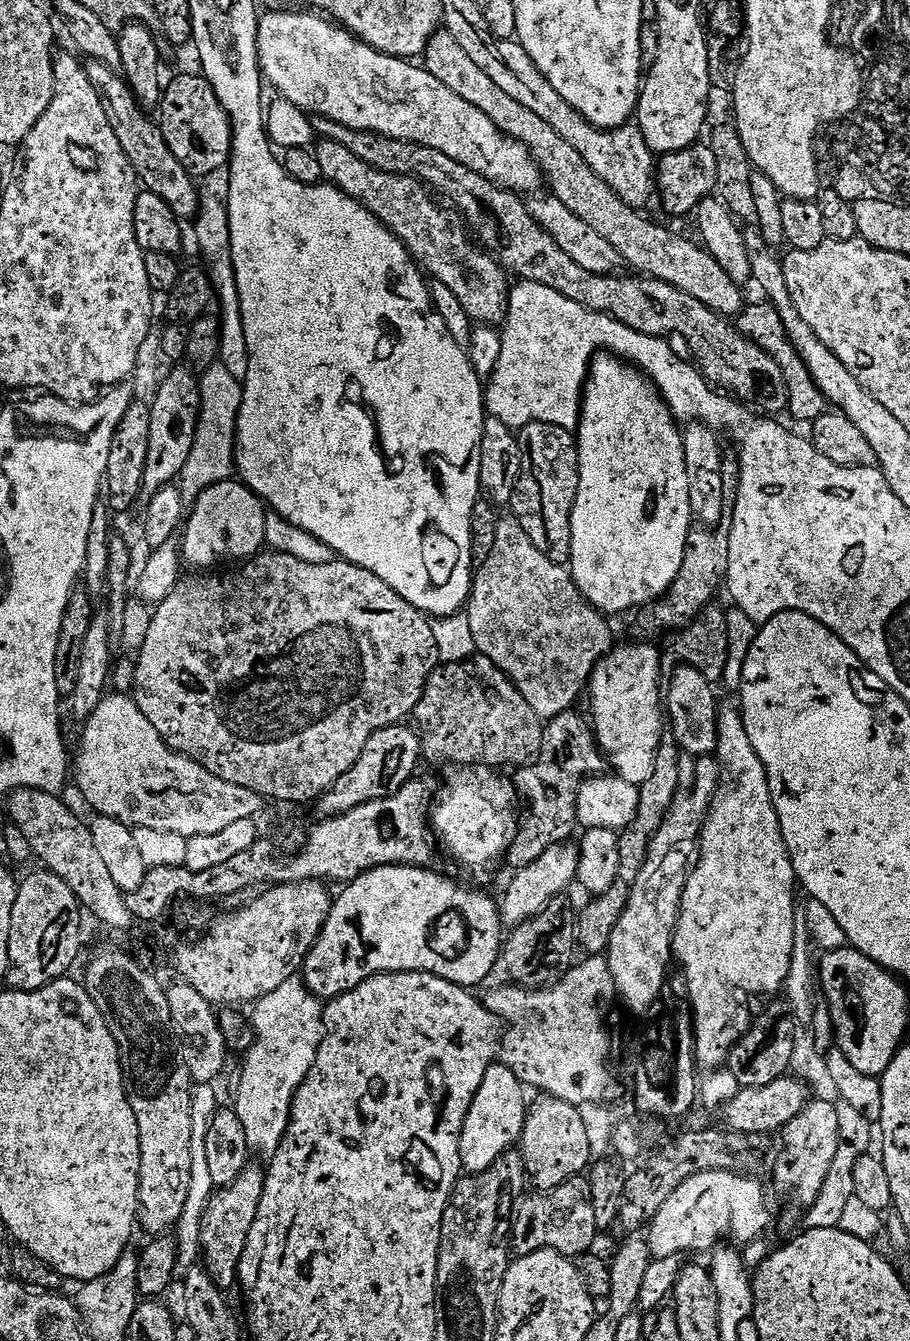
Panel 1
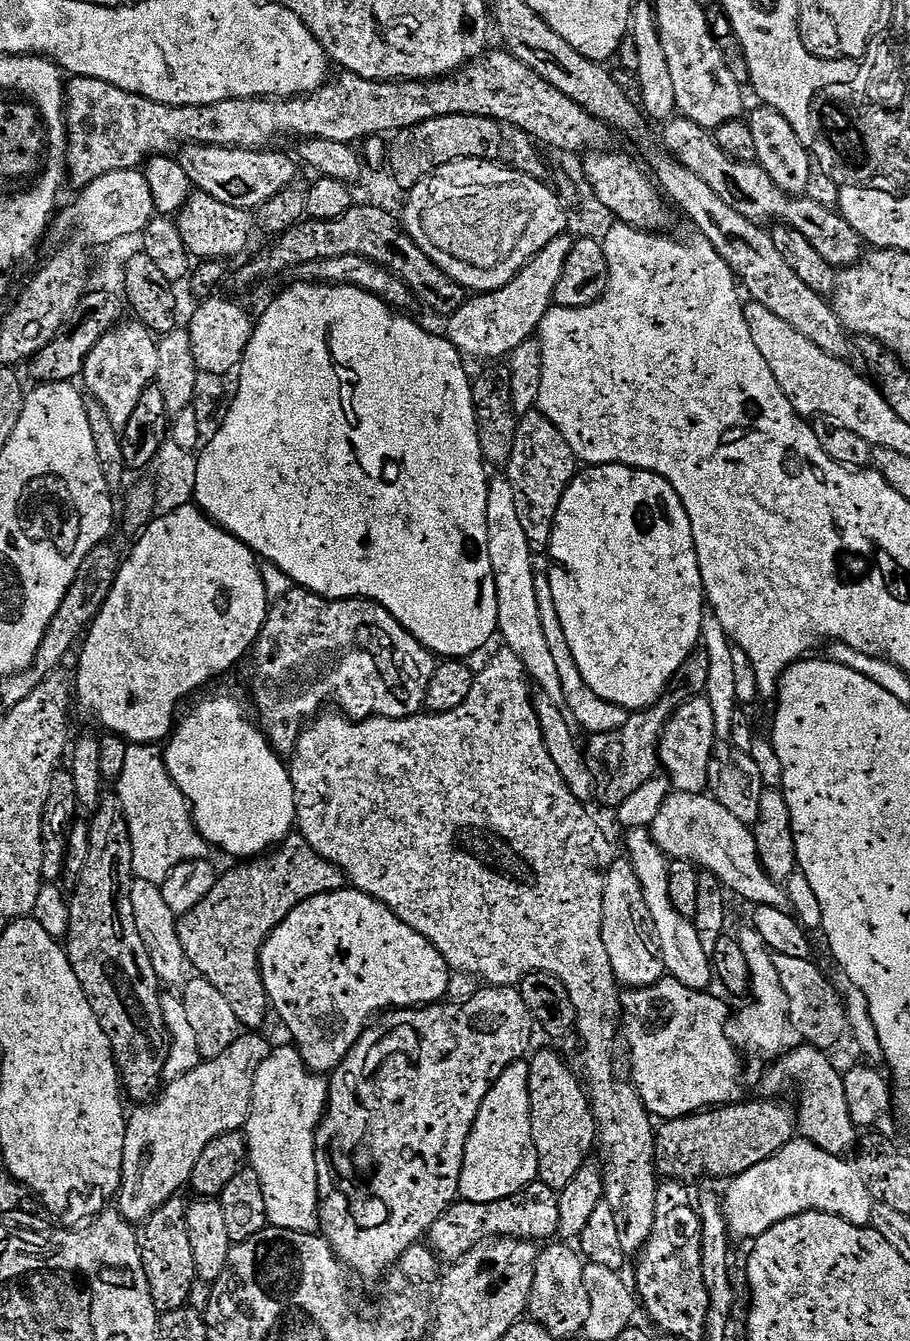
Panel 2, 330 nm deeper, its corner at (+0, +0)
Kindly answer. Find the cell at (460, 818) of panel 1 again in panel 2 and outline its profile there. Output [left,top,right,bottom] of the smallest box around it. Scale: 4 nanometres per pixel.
[290,646,658,1254]

